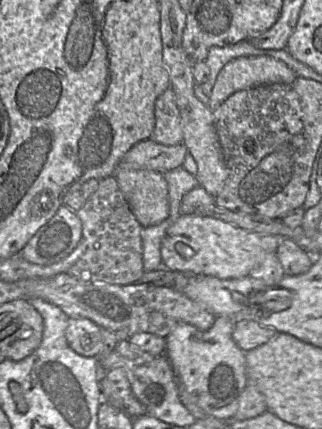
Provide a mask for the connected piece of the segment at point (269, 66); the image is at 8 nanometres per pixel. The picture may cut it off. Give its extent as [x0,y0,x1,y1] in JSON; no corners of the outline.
[209,56,297,109]

